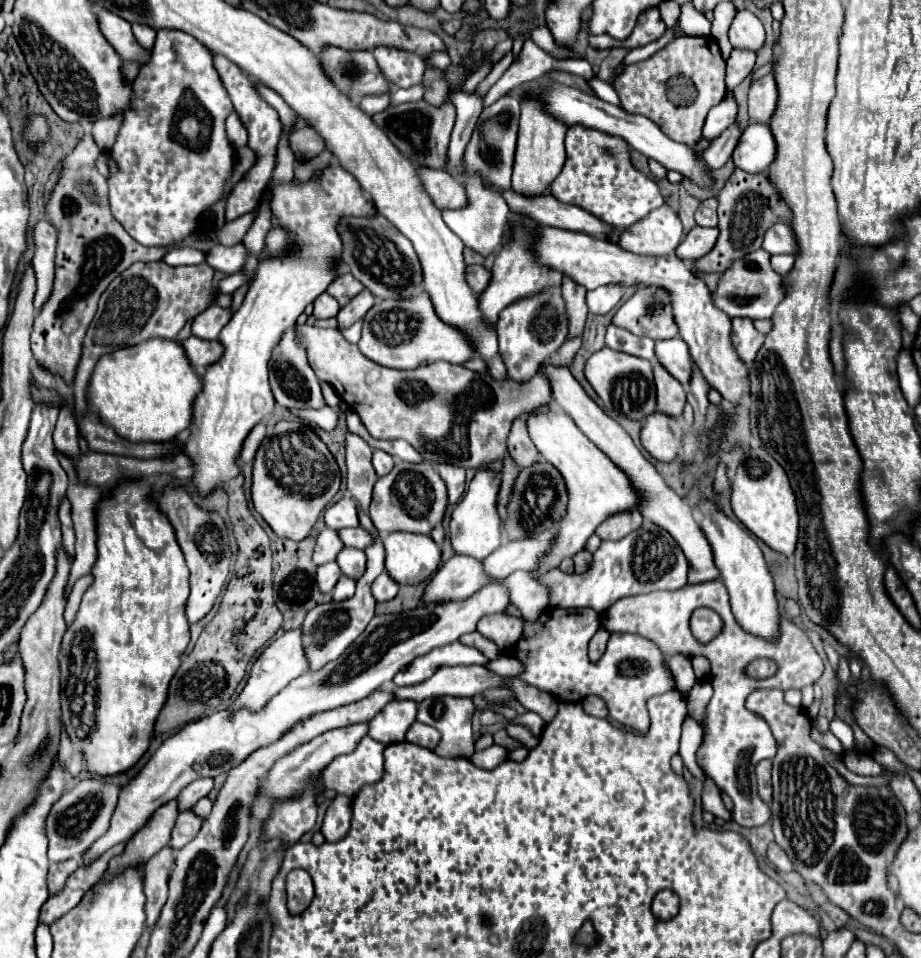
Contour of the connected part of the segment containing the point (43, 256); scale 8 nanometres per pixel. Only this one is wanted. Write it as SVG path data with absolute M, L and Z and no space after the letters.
M40 220L34 228L34 258L32 266L36 270L36 280L38 280L38 290L34 296L34 308L40 310L44 302L48 300L54 284L54 256L56 256L56 228Z

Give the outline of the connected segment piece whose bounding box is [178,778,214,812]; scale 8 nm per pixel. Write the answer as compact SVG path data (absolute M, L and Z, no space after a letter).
M200 778L200 780L188 784L188 786L178 794L178 806L180 806L180 810L182 810L182 812L188 810L188 808L190 808L192 804L196 804L200 798L208 796L208 792L212 790L212 786L214 786L214 780L212 780L212 778Z

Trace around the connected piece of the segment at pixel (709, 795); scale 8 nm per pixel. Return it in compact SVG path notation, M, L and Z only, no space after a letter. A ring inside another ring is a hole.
M710 776L704 778L704 788L702 788L702 806L704 806L708 812L712 812L714 816L720 816L724 822L730 822L730 820L732 820L732 814L724 808L722 798L720 798L720 792L718 792L718 788L716 788L716 784L712 782ZM706 802L708 802L710 808L706 808Z

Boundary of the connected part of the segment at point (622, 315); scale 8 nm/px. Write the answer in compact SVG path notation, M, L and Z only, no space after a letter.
M640 288L636 294L620 306L612 324L630 330L638 336L652 340L666 340L678 336L668 296L658 288Z

